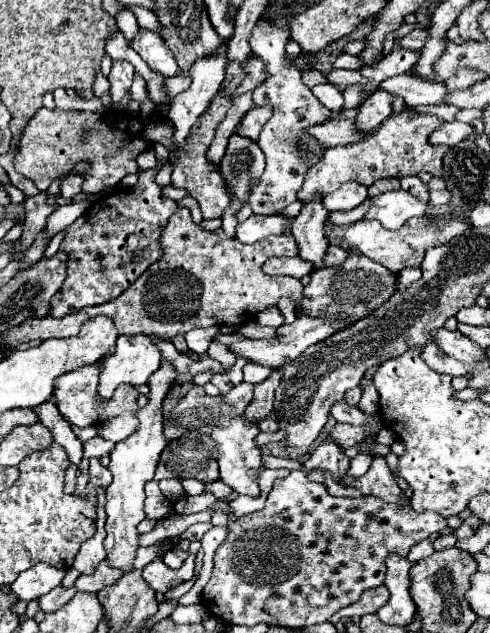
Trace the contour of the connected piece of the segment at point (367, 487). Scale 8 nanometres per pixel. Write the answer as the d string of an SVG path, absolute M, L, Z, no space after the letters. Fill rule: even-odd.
M383 456L373 458L373 464L371 464L371 468L367 470L365 476L353 480L352 477L345 475L343 482L345 482L345 486L353 486L353 488L361 490L365 496L381 498L387 504L397 504L397 502L407 504L409 502L409 498L401 492L395 478L391 476L389 466L387 466Z

